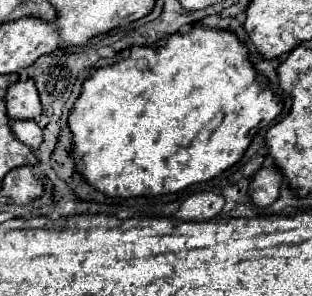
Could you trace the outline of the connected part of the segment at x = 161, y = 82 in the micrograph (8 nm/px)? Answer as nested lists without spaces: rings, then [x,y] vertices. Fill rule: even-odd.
[[[196,26],[188,34],[174,34],[158,40],[154,46],[134,46],[130,56],[118,64],[98,68],[94,74],[82,84],[82,94],[78,96],[76,104],[68,116],[68,128],[72,134],[72,156],[76,162],[76,170],[80,176],[98,192],[110,198],[138,198],[138,196],[160,196],[160,194],[174,194],[184,190],[190,184],[212,180],[214,176],[222,174],[226,168],[236,164],[246,148],[250,146],[252,138],[258,130],[266,128],[282,110],[282,102],[272,94],[272,90],[262,82],[262,76],[252,68],[248,62],[248,48],[232,34],[222,30],[210,30]]]

